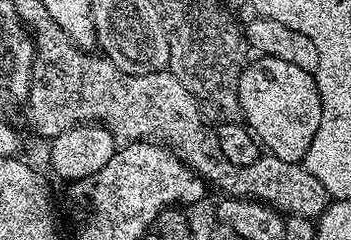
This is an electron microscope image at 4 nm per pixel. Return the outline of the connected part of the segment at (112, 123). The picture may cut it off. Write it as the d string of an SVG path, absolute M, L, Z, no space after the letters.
M47 28L35 39L36 62L32 65L32 83L28 89L28 122L41 134L45 140L57 138L62 132L66 132L75 126L85 123L96 123L107 128L112 137L123 140L125 143L134 141L158 142L163 146L169 146L180 157L197 179L203 180L209 187L217 186L221 195L241 200L255 200L263 202L280 211L281 215L302 216L313 220L319 218L320 213L330 201L330 195L324 191L322 184L310 176L310 172L298 162L278 160L273 154L265 153L254 164L249 166L235 166L222 156L222 147L218 144L218 136L215 129L205 121L200 114L199 106L190 94L182 88L182 84L175 79L169 69L150 72L146 76L134 76L124 74L108 58L99 53L85 52L83 49L71 45L61 30Z

